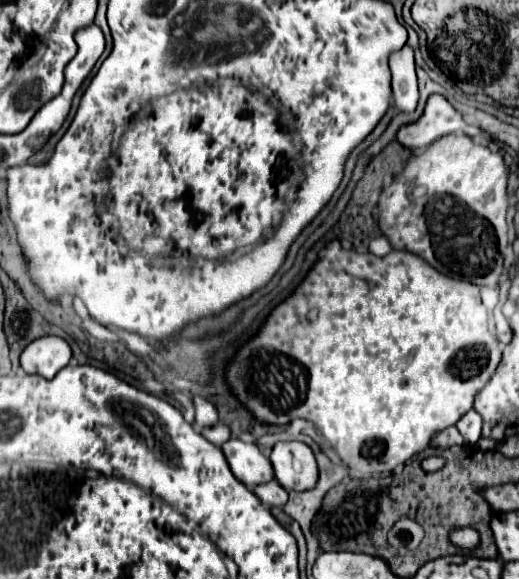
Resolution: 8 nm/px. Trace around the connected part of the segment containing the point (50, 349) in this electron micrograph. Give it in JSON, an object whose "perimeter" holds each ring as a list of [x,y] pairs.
{"perimeter":[[[40,337],[32,341],[20,355],[20,365],[26,373],[52,379],[62,367],[68,365],[72,353],[62,337]]]}

